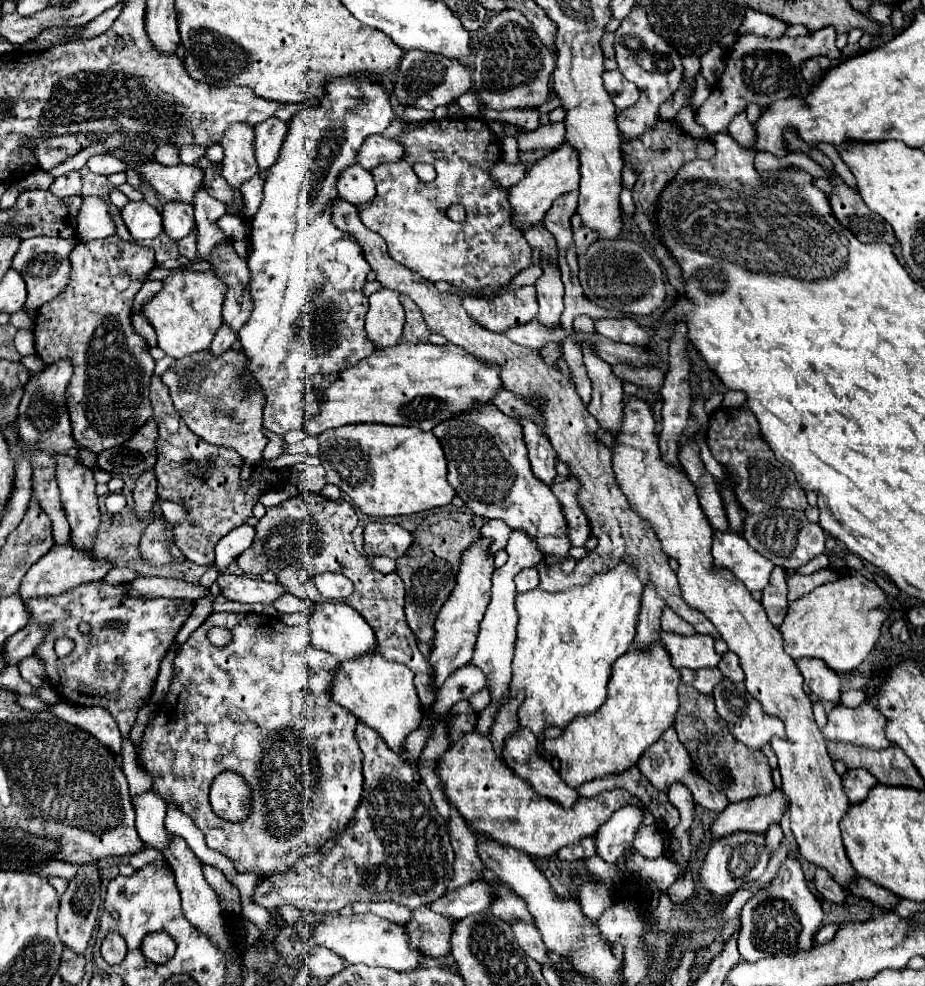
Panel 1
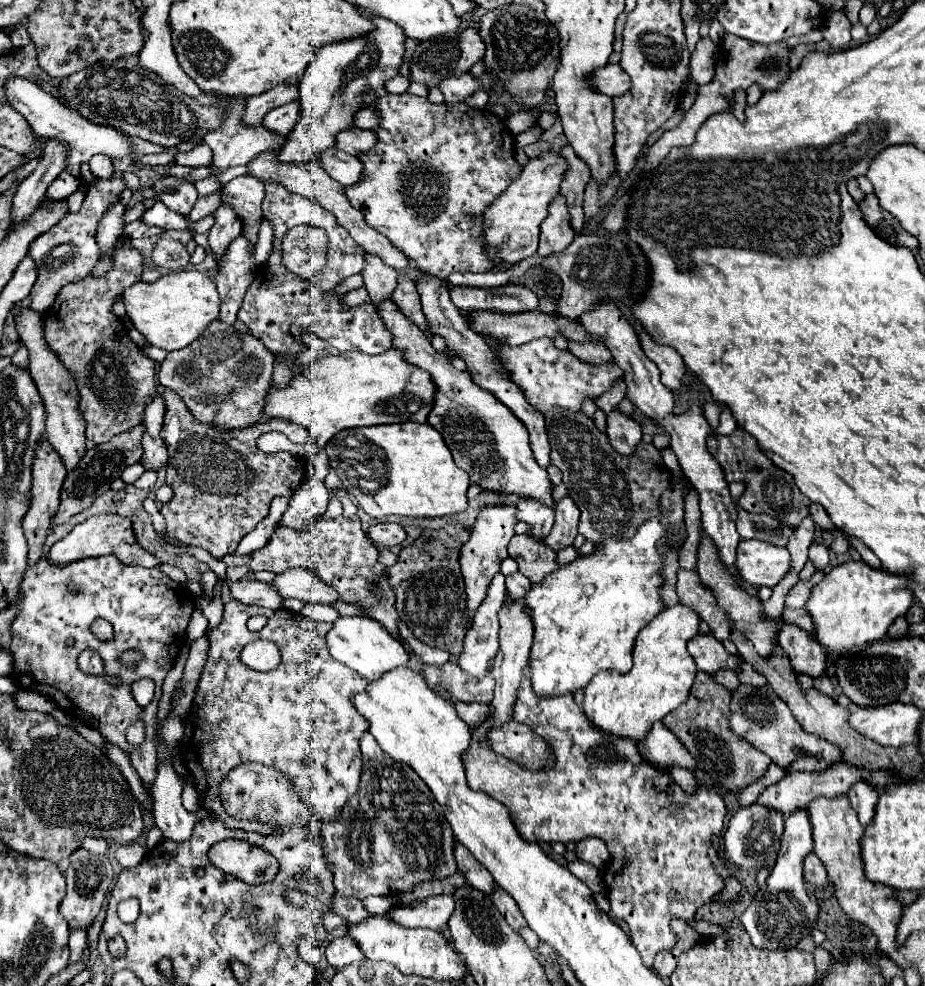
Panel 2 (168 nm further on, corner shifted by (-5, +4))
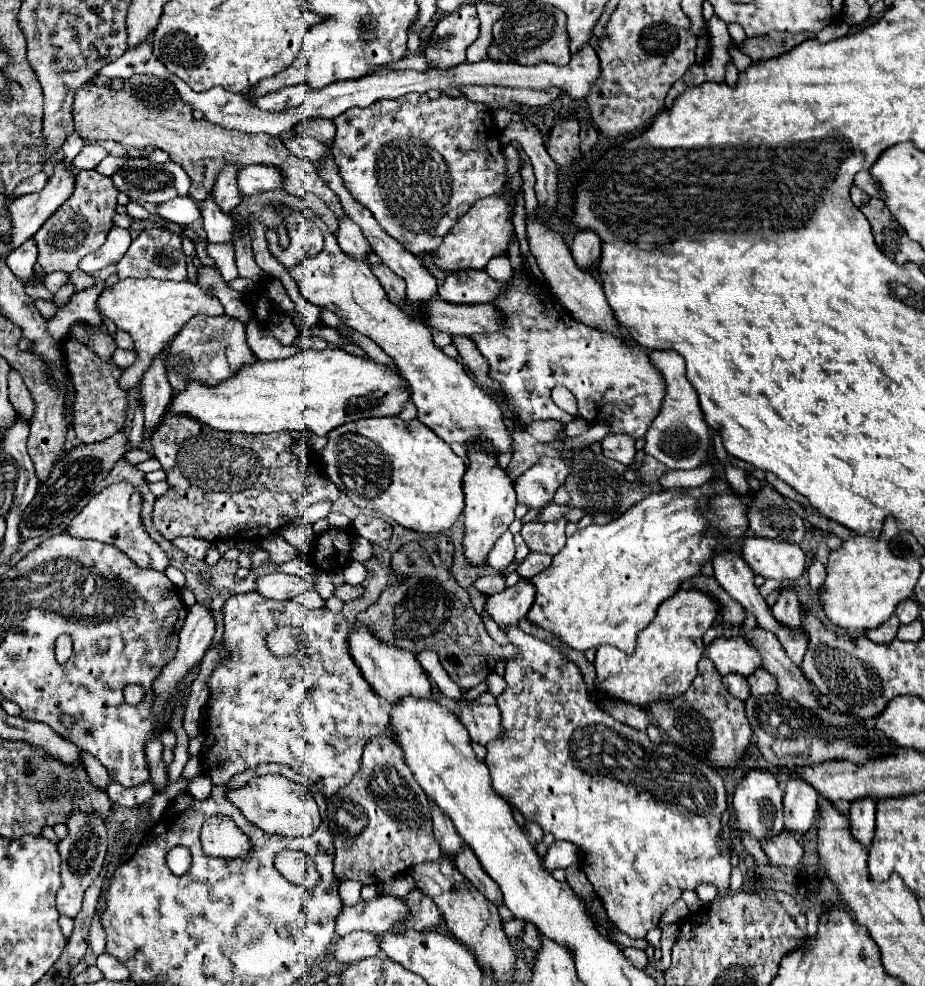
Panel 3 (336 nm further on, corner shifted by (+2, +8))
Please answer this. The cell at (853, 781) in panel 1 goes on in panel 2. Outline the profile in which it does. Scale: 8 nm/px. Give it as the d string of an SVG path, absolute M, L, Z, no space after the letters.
M858 782L858 784L854 784L850 788L848 800L850 800L852 808L856 810L860 824L866 828L872 822L872 818L874 818L874 808L876 808L876 802L878 802L878 792L870 784Z

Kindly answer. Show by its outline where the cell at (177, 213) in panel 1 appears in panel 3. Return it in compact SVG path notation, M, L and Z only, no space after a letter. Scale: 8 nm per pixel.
M139 158L111 178L117 190L139 204L161 204L189 194L187 172L175 162L155 164L149 158Z

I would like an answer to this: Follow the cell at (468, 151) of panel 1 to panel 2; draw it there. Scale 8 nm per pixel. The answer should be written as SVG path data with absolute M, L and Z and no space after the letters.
M404 94L404 96L382 96L382 100L376 100L376 110L380 116L380 124L374 130L378 136L378 144L374 144L374 148L370 148L370 152L364 152L362 156L358 156L358 160L362 162L362 180L358 180L358 184L352 184L350 188L346 188L346 196L350 200L350 204L360 210L366 218L366 222L376 228L380 234L384 234L400 252L404 252L422 272L428 272L432 276L438 276L442 280L446 280L452 272L488 272L488 270L498 270L500 264L494 264L492 260L488 260L488 256L484 254L484 240L482 240L482 214L484 208L500 194L504 192L520 174L520 164L514 158L514 134L508 130L508 126L494 116L490 110L478 110L478 108L470 108L464 102L458 104L434 104L428 98L420 98L414 94Z

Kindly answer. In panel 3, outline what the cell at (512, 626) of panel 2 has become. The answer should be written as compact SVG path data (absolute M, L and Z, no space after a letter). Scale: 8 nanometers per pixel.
M519 580L513 588L505 588L499 594L487 596L485 614L495 620L495 624L505 630L509 626L519 626L521 618L527 616L533 604L535 588L527 580Z

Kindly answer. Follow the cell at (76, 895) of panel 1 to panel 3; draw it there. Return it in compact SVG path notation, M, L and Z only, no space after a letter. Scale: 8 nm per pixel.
M75 812L75 816L67 820L67 828L69 836L57 844L61 854L61 880L63 880L63 886L57 892L57 910L63 916L75 918L81 910L81 900L85 890L95 882L95 878L101 872L107 852L107 832L105 832L107 822L95 820L95 816L79 816L79 812Z

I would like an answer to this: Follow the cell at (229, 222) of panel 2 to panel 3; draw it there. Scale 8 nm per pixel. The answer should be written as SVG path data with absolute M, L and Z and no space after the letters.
M229 168L227 172L223 172L223 176L219 176L219 180L215 182L215 188L211 192L211 200L221 208L223 214L231 216L231 212L241 204L241 194L237 190L235 184L235 174L239 168Z

